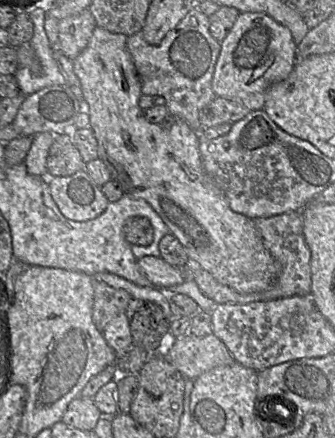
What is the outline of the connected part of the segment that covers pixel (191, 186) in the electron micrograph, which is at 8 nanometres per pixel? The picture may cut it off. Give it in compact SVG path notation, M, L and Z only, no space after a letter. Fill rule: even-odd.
M97 26L87 46L72 60L73 71L87 103L89 126L98 143L98 158L104 162L112 180L121 185L124 194L147 201L185 248L188 257L219 283L240 293L271 288L279 276L280 265L265 247L255 221L233 211L224 193L205 172L199 152L199 132L180 119L165 129L145 118L138 104L142 95L141 81L127 50L127 38L124 34L111 33Z

